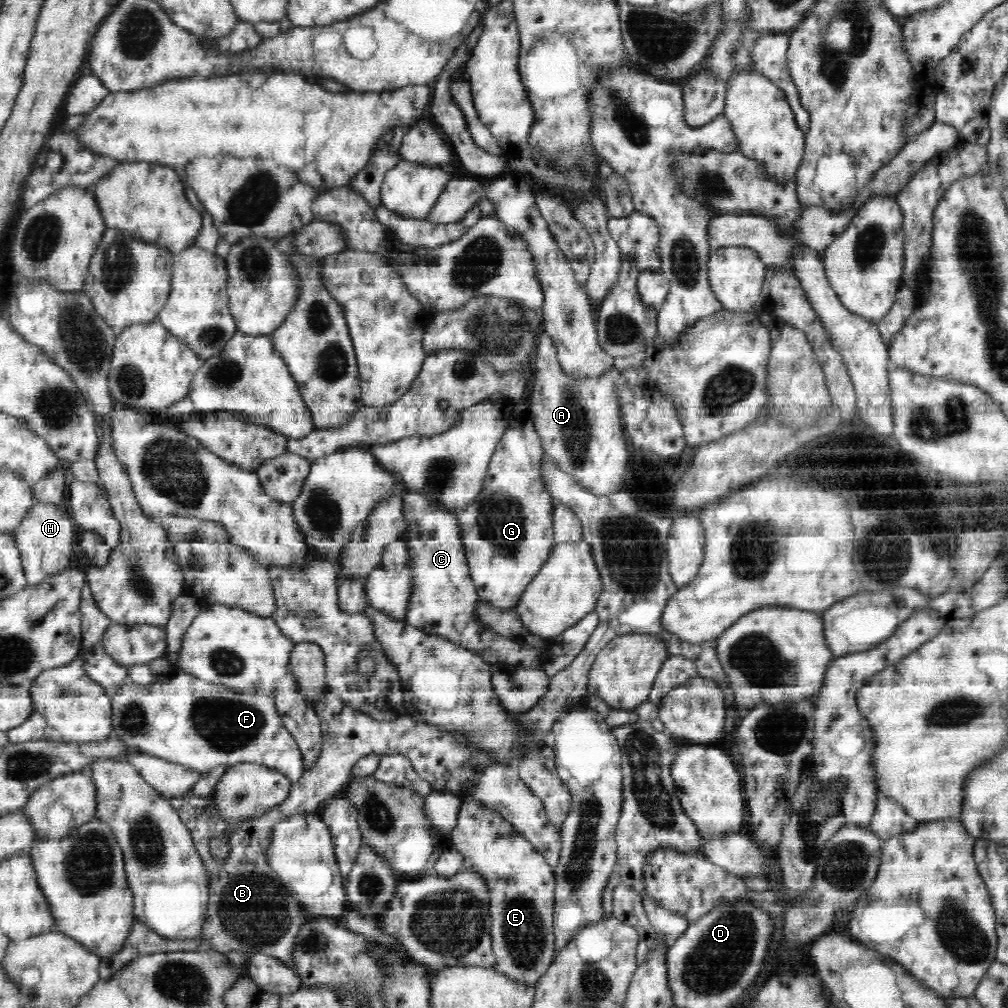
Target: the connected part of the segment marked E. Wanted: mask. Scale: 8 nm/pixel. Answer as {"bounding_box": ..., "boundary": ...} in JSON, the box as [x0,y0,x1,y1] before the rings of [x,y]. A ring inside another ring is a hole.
{"bounding_box":[450,799,557,986],"boundary":[[[462,799],[456,826],[451,832],[450,843],[464,858],[463,869],[479,870],[487,880],[491,895],[491,945],[495,956],[494,968],[514,981],[535,986],[544,976],[557,955],[554,936],[555,874],[533,845],[514,825],[500,817],[494,809],[488,809],[482,801]]]}

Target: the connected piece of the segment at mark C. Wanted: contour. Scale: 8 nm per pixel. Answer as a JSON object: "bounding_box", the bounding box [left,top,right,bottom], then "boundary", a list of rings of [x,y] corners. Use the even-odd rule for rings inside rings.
{"bounding_box":[402,493,543,668],"boundary":[[[416,493],[402,496],[406,506],[407,524],[412,533],[412,572],[414,573],[414,594],[404,620],[424,632],[444,636],[455,644],[479,654],[492,665],[507,663],[513,667],[541,668],[543,651],[532,646],[522,646],[508,637],[500,636],[495,629],[482,623],[476,616],[479,606],[477,588],[473,583],[466,549],[462,542],[460,525],[455,512],[438,507],[423,495]]]}

